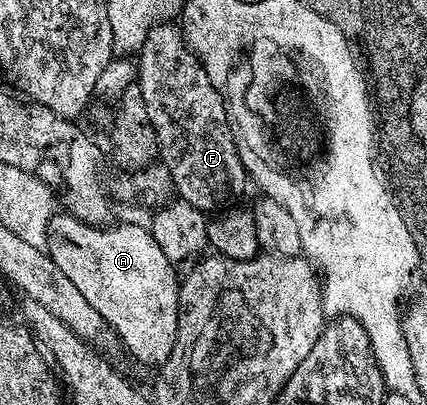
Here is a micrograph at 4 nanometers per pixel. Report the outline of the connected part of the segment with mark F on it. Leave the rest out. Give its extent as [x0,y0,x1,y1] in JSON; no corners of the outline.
[135,22,247,213]

